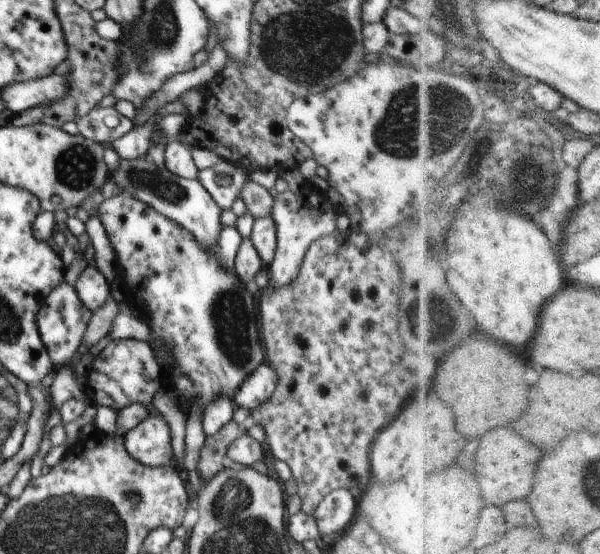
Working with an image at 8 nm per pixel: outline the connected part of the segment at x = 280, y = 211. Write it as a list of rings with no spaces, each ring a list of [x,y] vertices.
[[[289,190],[278,193],[271,208],[272,220],[276,224],[278,242],[274,260],[267,267],[272,286],[286,288],[286,284],[292,284],[298,278],[300,266],[302,266],[304,255],[310,244],[317,238],[337,232],[337,214],[334,213],[332,206],[332,202],[329,198],[326,198],[326,194],[322,190],[314,193],[314,197],[294,194]]]

